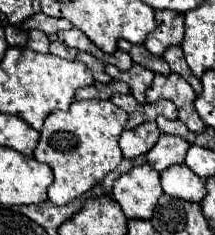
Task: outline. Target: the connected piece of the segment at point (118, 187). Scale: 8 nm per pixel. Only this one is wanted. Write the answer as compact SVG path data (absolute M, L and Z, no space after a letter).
M148 163L132 167L114 181L112 195L128 219L150 219L162 195L160 173Z

